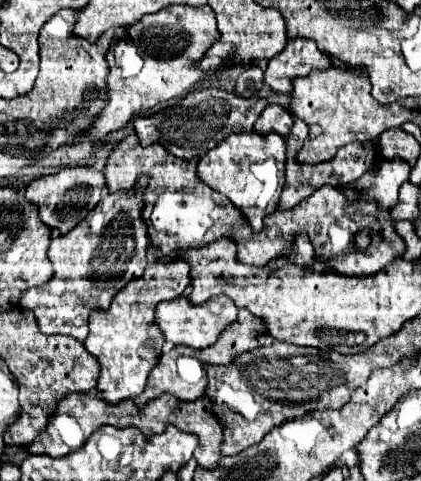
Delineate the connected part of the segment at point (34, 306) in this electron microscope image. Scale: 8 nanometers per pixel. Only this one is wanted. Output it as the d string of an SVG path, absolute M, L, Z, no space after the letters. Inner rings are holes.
M145 178L139 180L133 192L113 192L91 212L77 228L65 236L53 238L49 246L49 260L53 264L53 278L41 288L29 288L21 294L19 306L37 316L43 334L67 334L79 342L87 338L87 320L91 310L109 308L113 296L133 278L139 278L147 268L147 228L141 220ZM117 196L117 198L111 198ZM119 230L119 234L115 234Z

